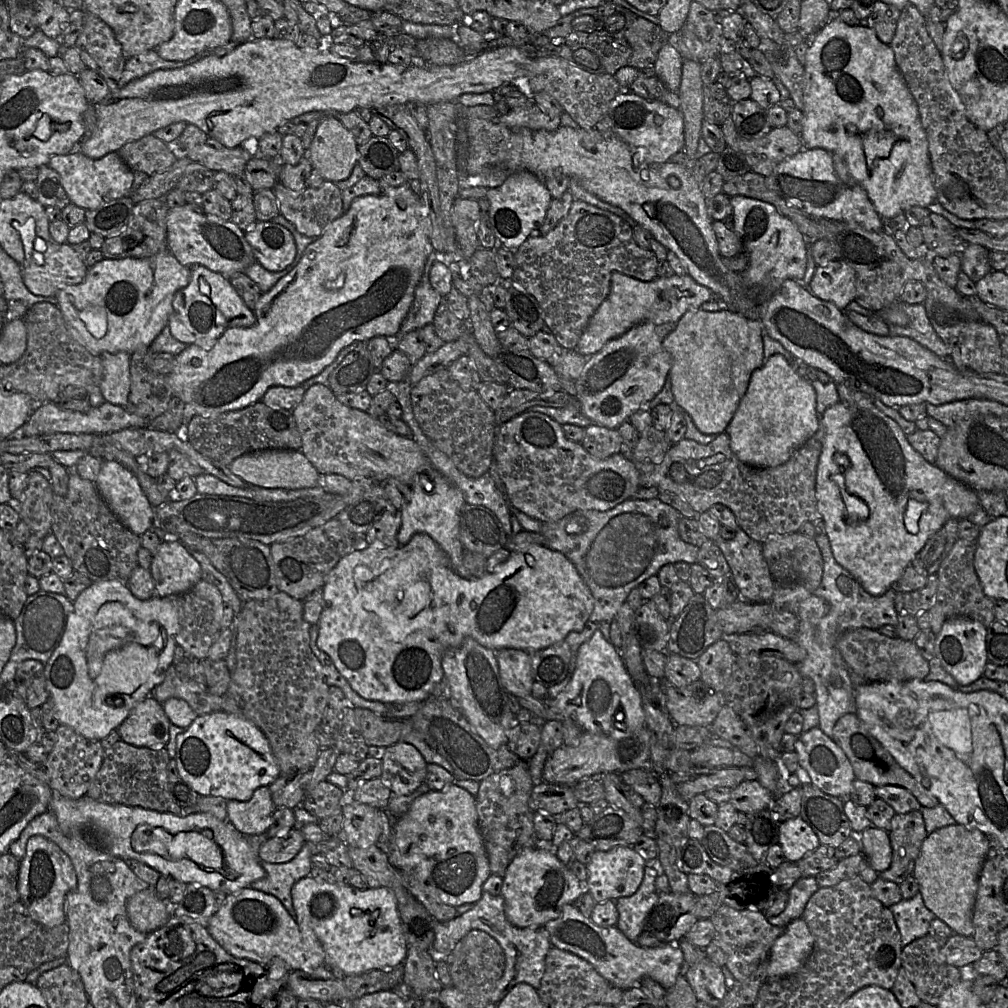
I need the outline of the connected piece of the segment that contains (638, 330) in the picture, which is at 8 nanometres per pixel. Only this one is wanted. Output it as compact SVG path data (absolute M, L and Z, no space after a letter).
M642 322L587 358L575 387L581 411L593 424L617 429L661 391L671 368L671 356L663 341L673 327L674 324Z

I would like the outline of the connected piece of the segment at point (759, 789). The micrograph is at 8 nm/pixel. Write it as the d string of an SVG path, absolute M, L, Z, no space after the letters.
M744 780L730 791L729 802L738 812L750 814L753 812L770 809L775 796L759 781Z

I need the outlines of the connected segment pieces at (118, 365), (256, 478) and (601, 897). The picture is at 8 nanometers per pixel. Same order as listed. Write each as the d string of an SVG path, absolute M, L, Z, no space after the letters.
M104 352L100 356L104 375L100 392L109 403L125 407L130 392L130 353Z
M263 450L247 453L233 460L228 468L251 486L300 489L320 485L320 474L300 450Z
M617 846L608 851L595 850L590 861L586 864L588 878L584 884L596 903L633 895L641 885L647 860L632 846Z

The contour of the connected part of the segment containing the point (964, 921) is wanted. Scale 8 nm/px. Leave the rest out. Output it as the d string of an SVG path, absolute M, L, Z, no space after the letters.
M959 823L939 828L925 838L912 876L919 884L925 906L944 921L954 933L972 937L972 911L979 875L989 851L986 834Z

